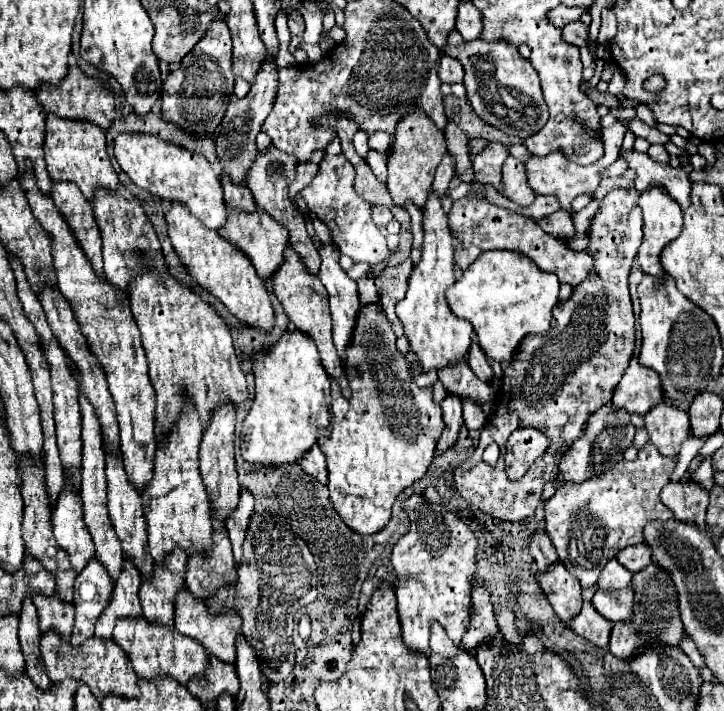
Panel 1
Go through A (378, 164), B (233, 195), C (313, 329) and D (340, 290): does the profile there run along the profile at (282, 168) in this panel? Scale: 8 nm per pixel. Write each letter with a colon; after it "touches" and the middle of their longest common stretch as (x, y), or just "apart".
A: apart
B: touches (251, 193)
C: touches (301, 260)
D: touches (320, 261)

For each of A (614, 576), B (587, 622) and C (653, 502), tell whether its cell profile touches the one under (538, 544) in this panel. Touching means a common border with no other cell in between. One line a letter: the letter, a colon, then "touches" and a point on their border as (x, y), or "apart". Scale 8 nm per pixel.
A: apart
B: apart
C: touches (551, 543)

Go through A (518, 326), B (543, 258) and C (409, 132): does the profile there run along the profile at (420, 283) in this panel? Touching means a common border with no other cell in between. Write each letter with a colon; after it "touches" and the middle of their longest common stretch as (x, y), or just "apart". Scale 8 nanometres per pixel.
A: touches (451, 308)
B: touches (458, 236)
C: touches (427, 198)

